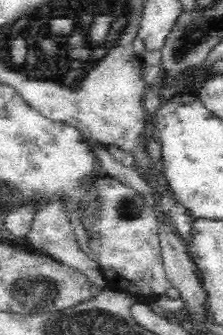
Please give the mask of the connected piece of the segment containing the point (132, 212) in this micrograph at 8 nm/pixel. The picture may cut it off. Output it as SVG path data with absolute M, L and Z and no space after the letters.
M103 176L98 178L95 187L102 197L101 211L83 223L85 230L93 236L87 256L98 261L107 288L133 292L148 301L161 295L181 298L180 291L165 273L160 239L157 237L159 217L156 209L146 205L142 195L121 180Z

